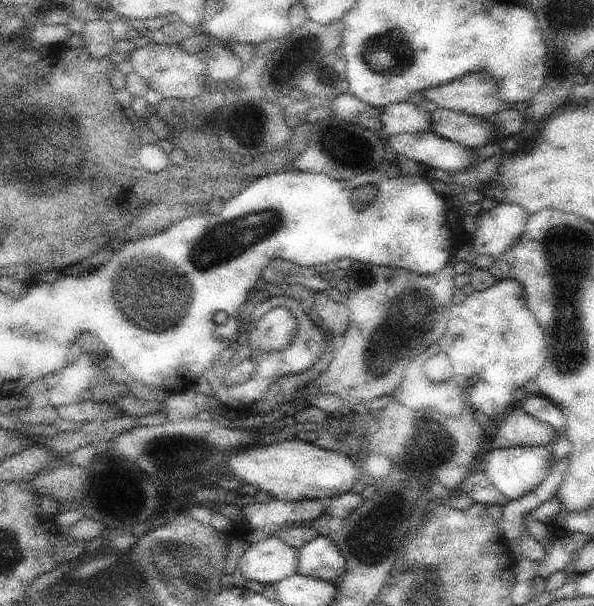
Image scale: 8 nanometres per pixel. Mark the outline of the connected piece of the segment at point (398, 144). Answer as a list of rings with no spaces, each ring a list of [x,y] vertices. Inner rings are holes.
[[[433,131],[388,135],[384,141],[387,148],[416,160],[417,164],[427,164],[431,168],[447,170],[449,173],[454,170],[464,172],[467,168],[472,168],[474,149],[443,138]]]

